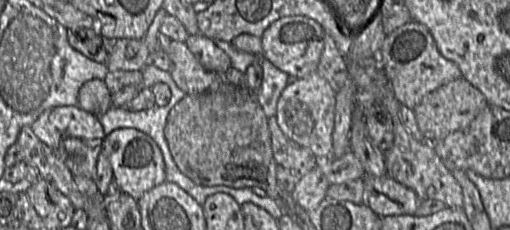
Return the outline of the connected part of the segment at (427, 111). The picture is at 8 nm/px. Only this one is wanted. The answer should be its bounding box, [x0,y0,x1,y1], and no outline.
[413,77,487,142]

